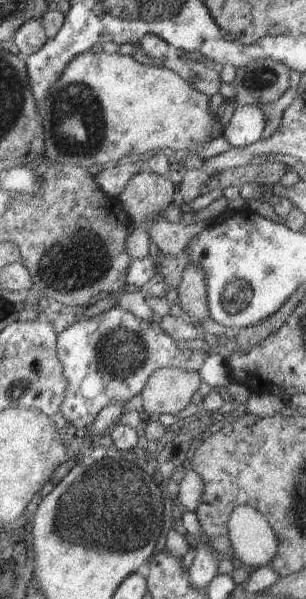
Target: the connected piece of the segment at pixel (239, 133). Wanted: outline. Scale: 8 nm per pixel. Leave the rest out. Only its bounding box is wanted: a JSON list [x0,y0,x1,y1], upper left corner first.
[221,104,266,147]

